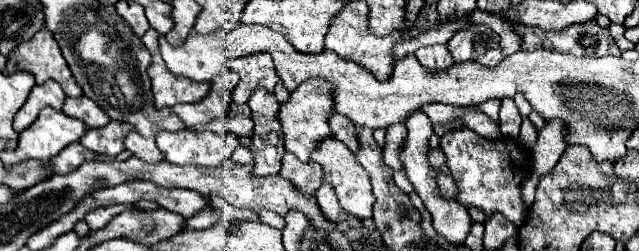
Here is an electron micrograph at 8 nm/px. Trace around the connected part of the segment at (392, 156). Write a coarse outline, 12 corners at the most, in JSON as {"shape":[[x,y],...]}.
{"shape":[[404,122],[386,130],[382,158],[392,170],[402,170],[398,152],[406,138]]}

